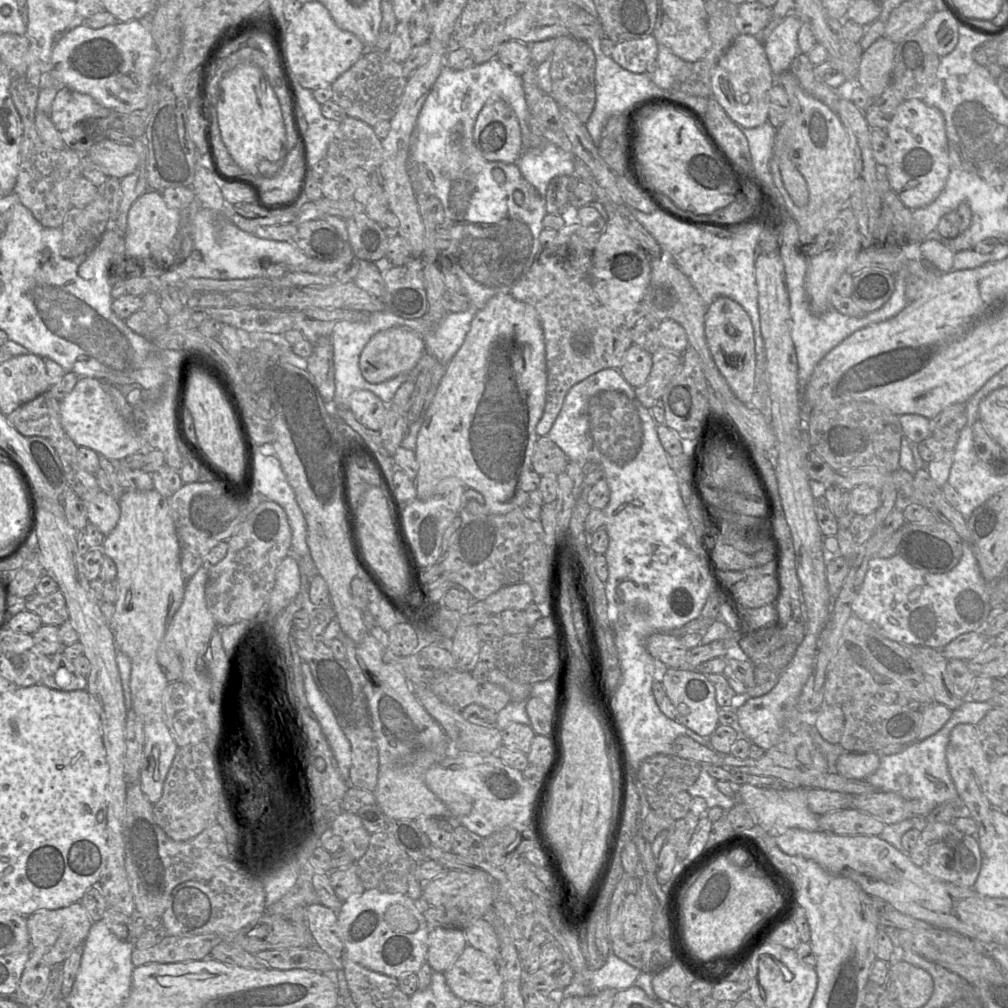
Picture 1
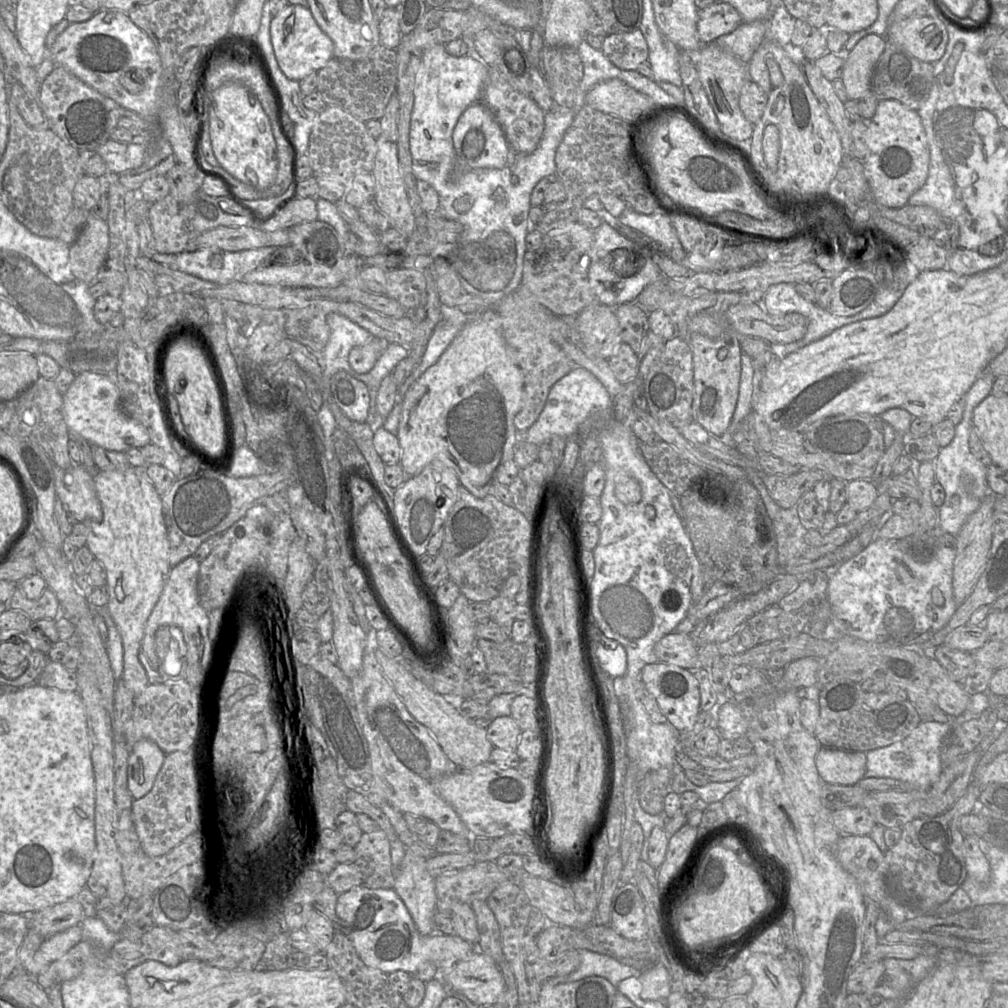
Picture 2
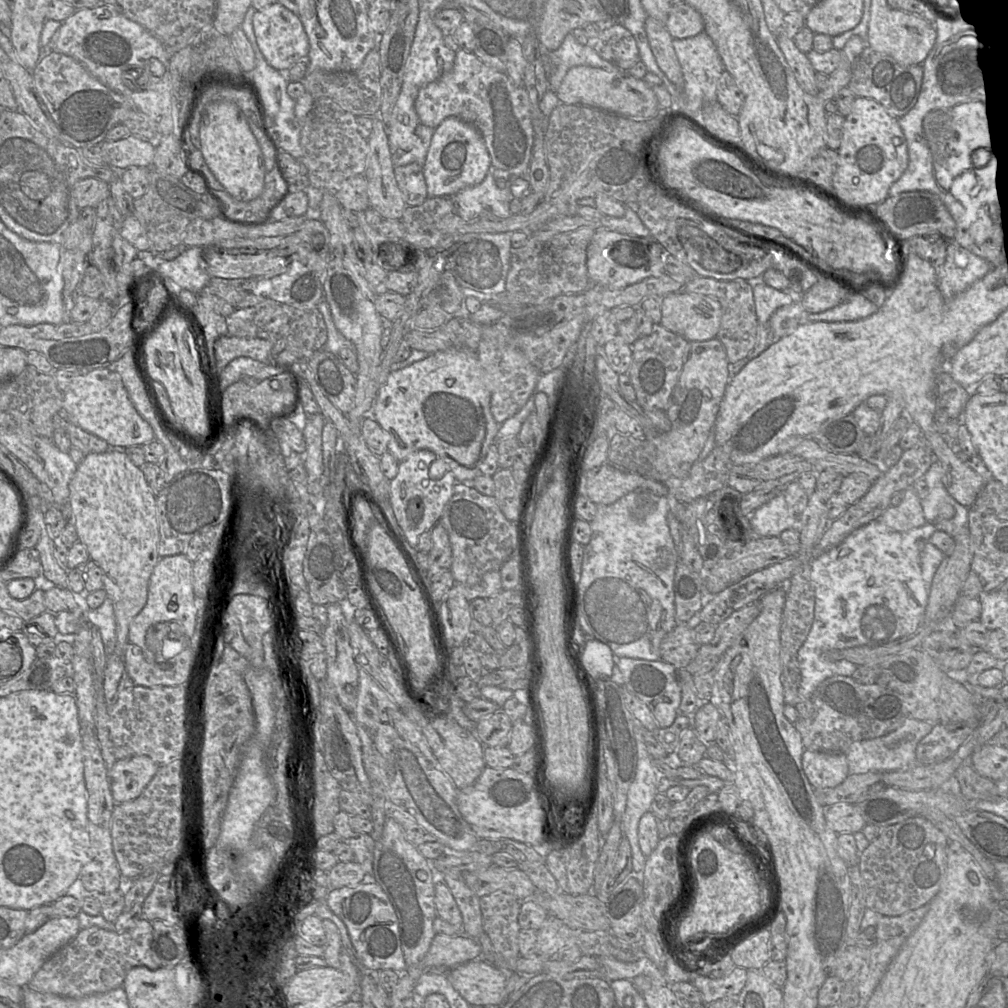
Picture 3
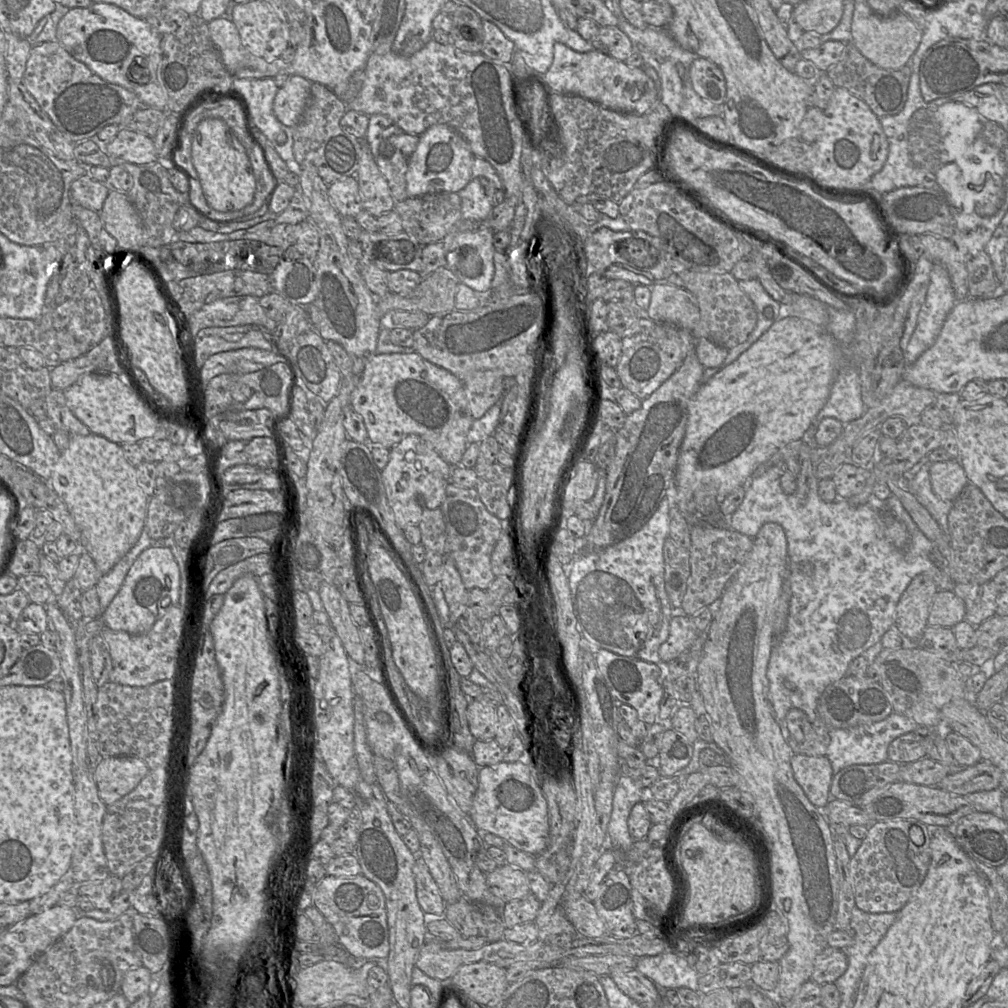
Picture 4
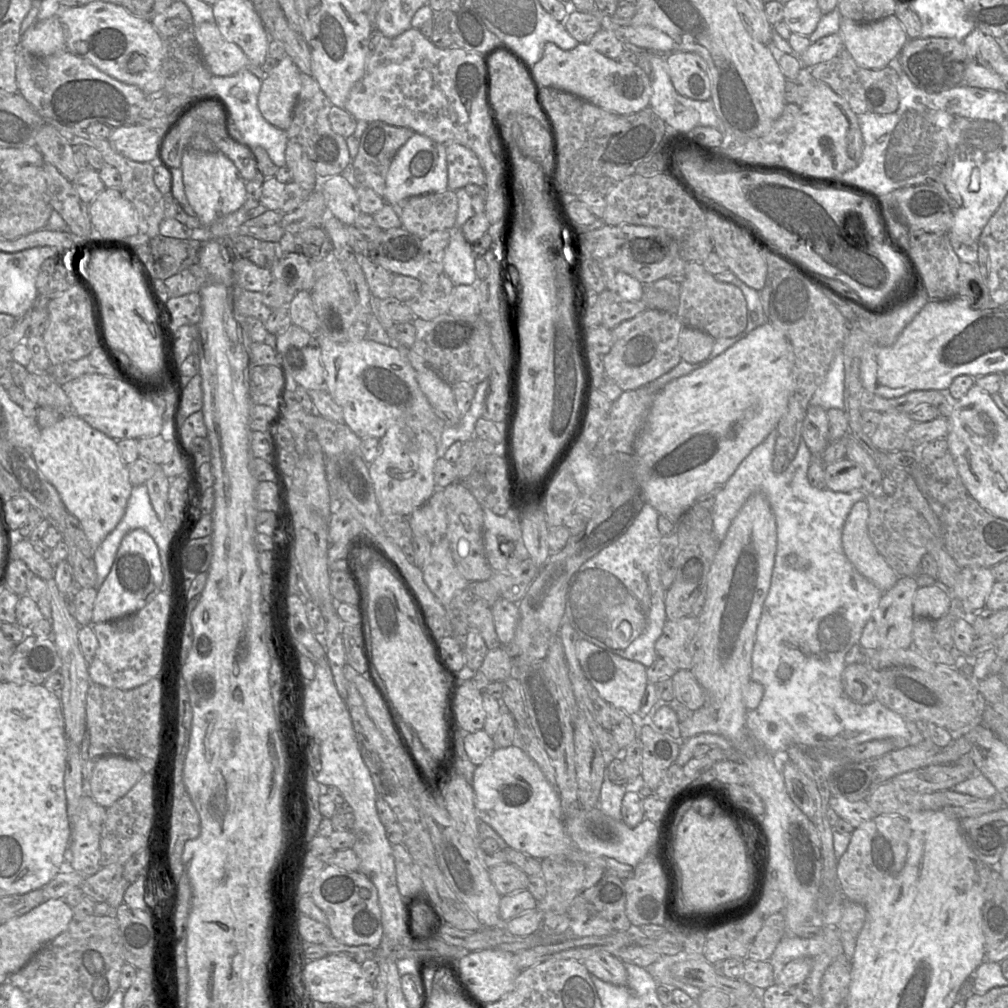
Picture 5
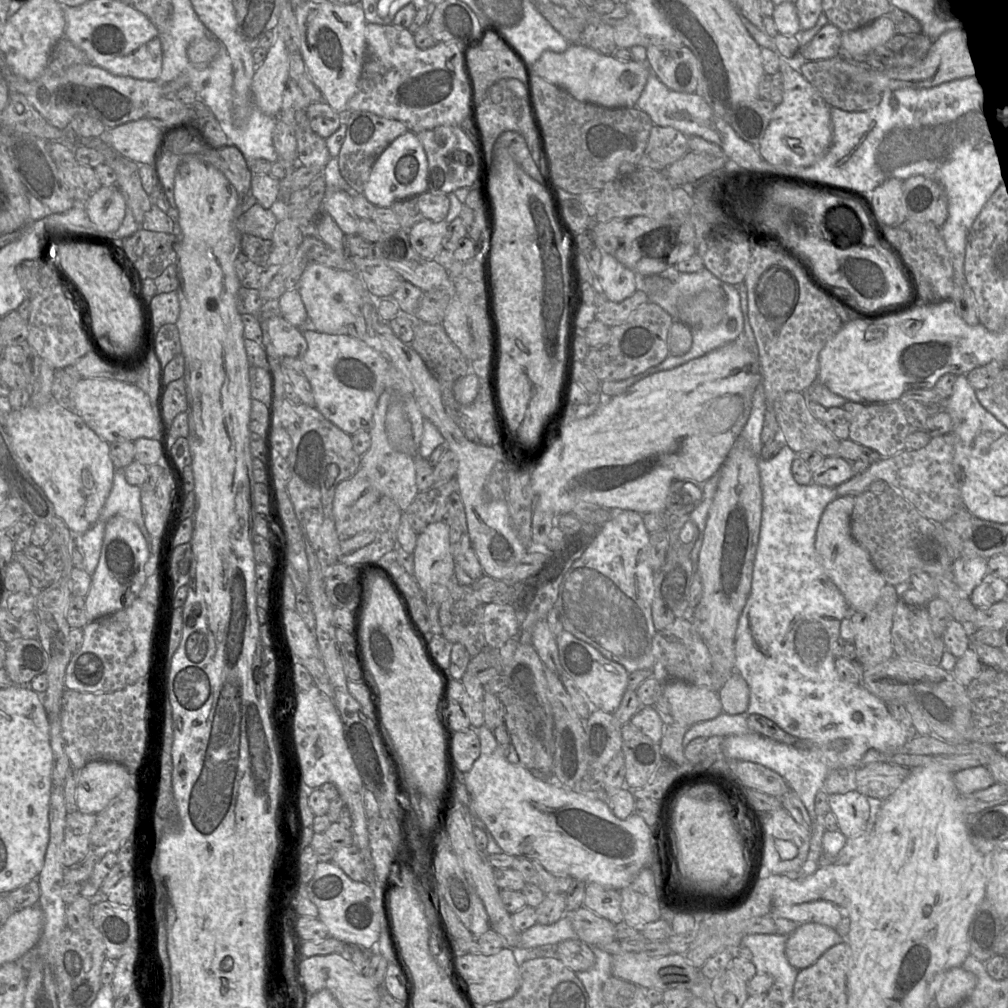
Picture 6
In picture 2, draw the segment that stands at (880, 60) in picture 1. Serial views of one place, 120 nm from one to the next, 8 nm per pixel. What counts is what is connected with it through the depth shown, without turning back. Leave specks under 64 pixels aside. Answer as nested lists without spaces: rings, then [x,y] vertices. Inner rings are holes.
[[[869,34],[860,39],[851,51],[845,53],[845,65],[840,79],[847,100],[859,100],[873,95],[871,90],[873,71],[886,43],[885,36]]]

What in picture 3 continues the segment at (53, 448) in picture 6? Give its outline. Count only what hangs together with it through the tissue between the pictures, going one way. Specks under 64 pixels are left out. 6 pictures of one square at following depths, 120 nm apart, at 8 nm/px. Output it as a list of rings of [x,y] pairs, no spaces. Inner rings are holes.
[[[124,448],[85,455],[69,483],[69,492],[68,522],[74,524],[90,560],[102,569],[103,588],[112,601],[116,619],[115,652],[123,659],[130,623],[147,602],[149,579],[160,559],[156,496]]]

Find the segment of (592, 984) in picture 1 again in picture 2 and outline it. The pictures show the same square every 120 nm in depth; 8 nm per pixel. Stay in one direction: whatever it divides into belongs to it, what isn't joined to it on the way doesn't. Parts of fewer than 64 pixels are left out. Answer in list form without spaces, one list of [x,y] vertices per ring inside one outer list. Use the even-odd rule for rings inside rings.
[[[589,950],[577,951],[580,952],[581,962],[573,973],[567,975],[567,982],[575,982],[590,976],[600,976],[617,987],[622,980],[639,977],[641,974],[637,969],[622,964],[610,956]]]

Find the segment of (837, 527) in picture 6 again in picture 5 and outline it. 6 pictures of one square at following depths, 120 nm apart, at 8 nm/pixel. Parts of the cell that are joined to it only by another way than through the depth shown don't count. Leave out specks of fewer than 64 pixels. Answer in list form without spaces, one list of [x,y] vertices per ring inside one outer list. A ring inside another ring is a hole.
[[[865,500],[852,506],[843,527],[842,546],[855,569],[885,593],[896,583],[898,575],[873,544],[868,533],[868,517]]]

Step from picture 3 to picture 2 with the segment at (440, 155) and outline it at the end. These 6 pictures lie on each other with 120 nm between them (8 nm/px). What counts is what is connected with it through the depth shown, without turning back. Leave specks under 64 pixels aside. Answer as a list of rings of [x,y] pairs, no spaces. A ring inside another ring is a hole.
[[[482,102],[470,105],[460,116],[452,135],[459,165],[469,169],[502,169],[516,161],[504,132],[492,111]]]

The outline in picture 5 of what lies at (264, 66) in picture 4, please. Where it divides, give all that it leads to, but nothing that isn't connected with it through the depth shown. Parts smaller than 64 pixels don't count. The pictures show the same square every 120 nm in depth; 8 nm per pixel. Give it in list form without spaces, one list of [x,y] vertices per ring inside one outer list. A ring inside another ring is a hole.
[[[213,21],[197,25],[195,39],[212,76],[231,76],[242,69],[247,69],[261,80],[266,77],[267,74],[261,67],[251,66],[243,51],[222,36]]]

